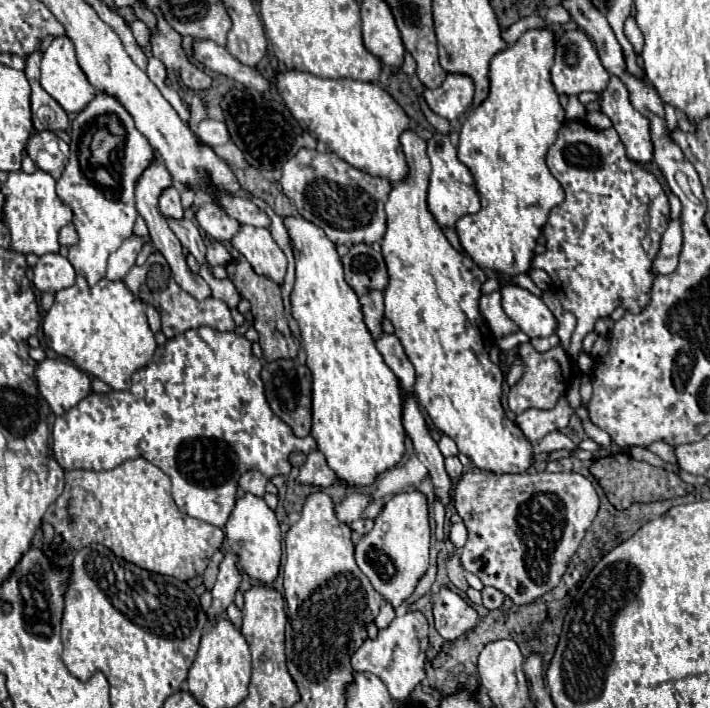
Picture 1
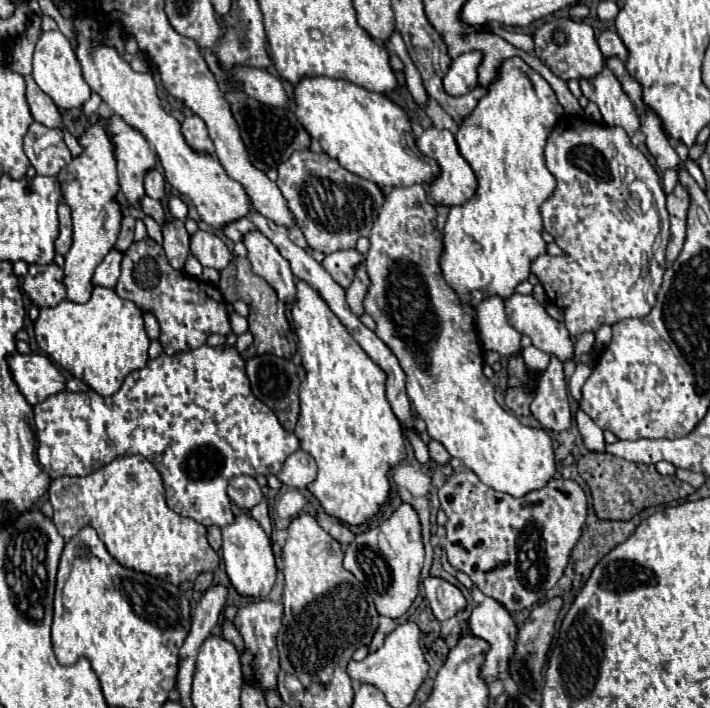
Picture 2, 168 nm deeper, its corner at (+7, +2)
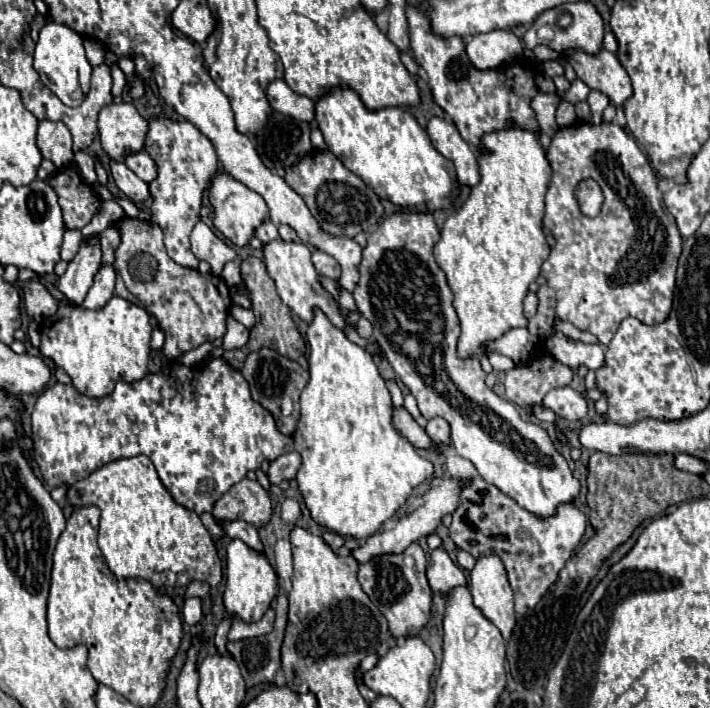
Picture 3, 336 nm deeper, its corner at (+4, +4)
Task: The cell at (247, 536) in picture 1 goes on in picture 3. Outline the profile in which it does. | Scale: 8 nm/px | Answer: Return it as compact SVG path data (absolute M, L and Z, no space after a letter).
M233 539L227 547L227 581L223 593L223 605L229 617L239 617L241 621L255 623L271 607L277 595L277 575L263 553L253 551L241 539Z

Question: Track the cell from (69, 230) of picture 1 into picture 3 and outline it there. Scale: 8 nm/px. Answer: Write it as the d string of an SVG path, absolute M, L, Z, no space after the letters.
M65 231L65 237L63 237L63 247L61 247L61 259L63 261L71 261L75 257L75 253L79 251L79 245L81 245L81 231Z

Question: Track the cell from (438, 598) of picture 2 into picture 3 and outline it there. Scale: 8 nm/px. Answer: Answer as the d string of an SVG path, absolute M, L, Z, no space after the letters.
M439 547L431 553L431 561L427 565L427 579L433 591L447 593L457 585L465 585L465 575L459 565L453 563L445 547Z

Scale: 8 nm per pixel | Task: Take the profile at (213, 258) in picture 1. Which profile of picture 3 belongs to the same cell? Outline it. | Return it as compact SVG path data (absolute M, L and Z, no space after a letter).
M203 221L193 227L191 251L197 259L203 259L213 267L213 275L219 275L227 261L237 259L237 251L223 243Z

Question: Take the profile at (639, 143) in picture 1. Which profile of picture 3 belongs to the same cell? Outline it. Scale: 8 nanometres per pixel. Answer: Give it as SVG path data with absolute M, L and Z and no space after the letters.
M571 49L565 53L567 63L575 69L577 77L585 81L591 89L605 93L615 107L621 107L631 97L631 81L619 59L601 49L595 55L583 53L581 49Z

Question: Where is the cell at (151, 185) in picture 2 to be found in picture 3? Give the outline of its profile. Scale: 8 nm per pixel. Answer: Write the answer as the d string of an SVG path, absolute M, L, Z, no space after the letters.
M147 151L127 153L125 165L127 165L139 179L143 179L145 183L149 183L149 181L153 181L153 179L157 177L157 167L155 167L155 163L151 161L151 157L149 157Z

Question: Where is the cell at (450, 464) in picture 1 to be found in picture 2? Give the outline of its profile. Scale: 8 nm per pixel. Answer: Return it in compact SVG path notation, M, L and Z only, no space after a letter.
M430 441L428 449L430 449L430 459L432 459L434 463L438 463L438 465L446 465L446 463L450 461L450 453L444 449L442 443L438 443L438 441Z

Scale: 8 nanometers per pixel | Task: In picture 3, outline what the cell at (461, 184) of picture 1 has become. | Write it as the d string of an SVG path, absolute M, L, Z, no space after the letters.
M433 117L427 125L427 133L431 137L431 143L435 145L435 149L451 159L455 163L457 169L457 181L461 185L477 185L481 175L479 175L479 165L477 165L477 157L475 151L471 149L471 145L459 135L457 127L451 121Z

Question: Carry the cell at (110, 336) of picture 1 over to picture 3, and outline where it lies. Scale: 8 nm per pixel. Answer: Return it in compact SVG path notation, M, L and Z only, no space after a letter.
M113 295L99 311L59 305L57 315L47 317L40 325L39 351L71 377L71 383L79 393L87 397L105 397L113 391L117 381L133 383L147 375L151 331L151 317L143 307Z

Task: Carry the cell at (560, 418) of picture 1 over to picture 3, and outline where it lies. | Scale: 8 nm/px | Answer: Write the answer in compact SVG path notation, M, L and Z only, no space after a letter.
M559 387L545 395L543 405L567 421L577 421L587 415L587 399L571 387Z

